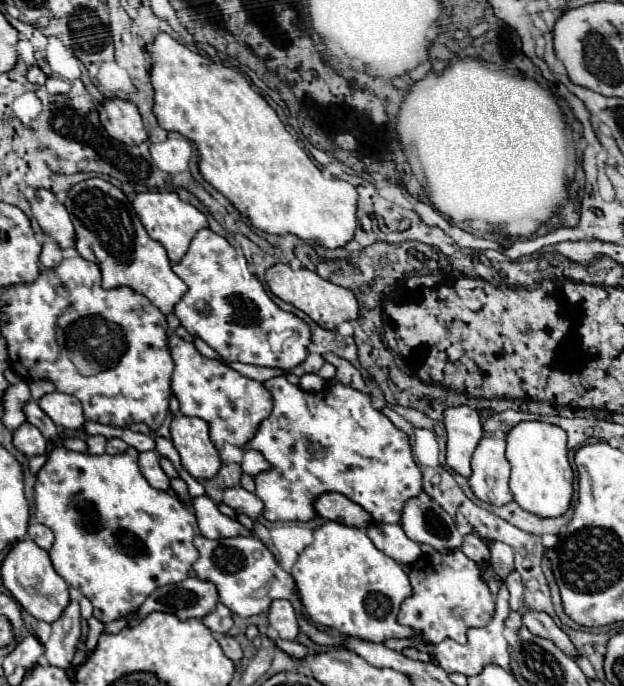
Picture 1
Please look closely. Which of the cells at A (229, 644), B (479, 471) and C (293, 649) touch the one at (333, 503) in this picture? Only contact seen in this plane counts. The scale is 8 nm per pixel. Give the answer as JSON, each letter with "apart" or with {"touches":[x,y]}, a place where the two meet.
{"A":"apart","B":"apart","C":"apart"}

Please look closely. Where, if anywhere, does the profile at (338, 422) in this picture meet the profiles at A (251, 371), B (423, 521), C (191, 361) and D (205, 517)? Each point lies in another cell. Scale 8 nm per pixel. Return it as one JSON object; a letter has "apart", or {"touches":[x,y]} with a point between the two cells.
{"A":{"touches":[273,377]},"B":{"touches":[404,502]},"C":{"touches":[266,416]},"D":"apart"}

